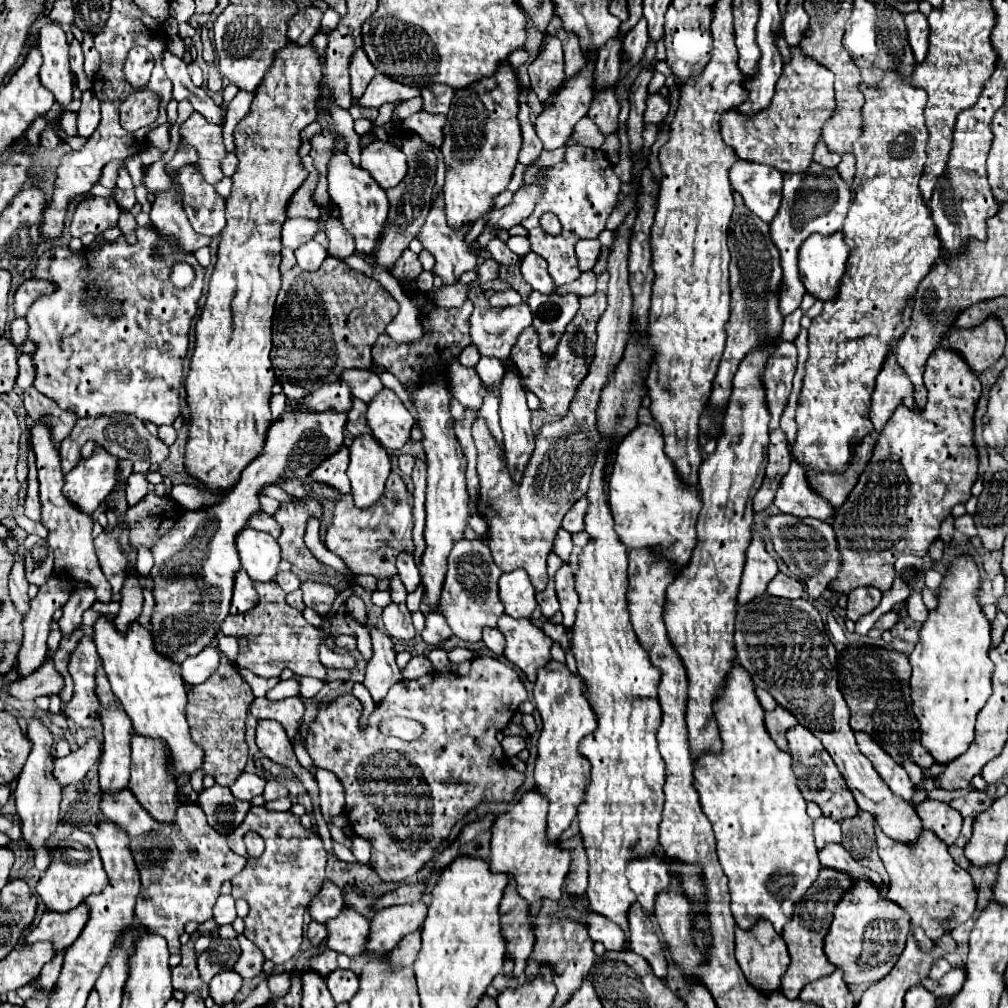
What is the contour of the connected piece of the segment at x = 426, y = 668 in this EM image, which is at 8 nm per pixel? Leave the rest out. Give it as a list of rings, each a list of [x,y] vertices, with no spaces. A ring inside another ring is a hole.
[[[415,655],[405,669],[401,669],[401,675],[403,679],[417,679],[425,673],[431,673],[433,671],[433,665],[429,663],[429,659],[425,655]]]

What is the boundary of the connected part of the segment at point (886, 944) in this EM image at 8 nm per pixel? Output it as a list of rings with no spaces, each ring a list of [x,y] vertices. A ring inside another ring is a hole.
[[[861,879],[843,895],[833,913],[833,923],[825,937],[825,955],[835,967],[843,969],[847,985],[869,987],[895,967],[901,955],[901,943],[905,943],[909,931],[911,919],[907,911],[901,911],[901,907],[887,897],[881,899],[877,887]]]

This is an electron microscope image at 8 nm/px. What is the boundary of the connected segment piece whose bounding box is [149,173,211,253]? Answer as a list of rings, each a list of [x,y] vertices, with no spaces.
[[[177,173],[169,175],[171,187],[167,191],[150,191],[155,195],[155,201],[151,203],[149,217],[153,227],[161,231],[163,235],[175,235],[181,243],[181,249],[195,253],[201,247],[207,247],[211,243],[209,237],[197,235],[185,215],[185,207],[181,207],[181,191],[177,183]]]

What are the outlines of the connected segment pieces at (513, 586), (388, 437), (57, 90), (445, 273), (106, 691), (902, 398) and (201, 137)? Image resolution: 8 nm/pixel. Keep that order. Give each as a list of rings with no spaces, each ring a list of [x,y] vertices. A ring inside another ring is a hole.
[[[521,569],[501,575],[499,599],[505,605],[505,613],[511,617],[531,617],[533,609],[537,607],[535,589]]]
[[[383,387],[367,407],[367,425],[385,449],[397,451],[409,441],[413,417],[403,401],[391,389]]]
[[[57,23],[41,27],[39,45],[43,65],[39,71],[41,83],[55,95],[55,101],[67,105],[71,101],[71,69],[69,69],[69,41]]]
[[[439,193],[431,205],[431,211],[427,215],[427,221],[425,225],[421,227],[417,239],[423,243],[423,247],[435,257],[435,273],[443,279],[445,285],[451,285],[455,283],[455,279],[465,273],[465,271],[471,271],[475,265],[477,265],[477,251],[473,251],[473,241],[467,241],[467,233],[469,229],[467,227],[449,227],[447,219],[445,219],[445,205],[443,205],[443,193]]]
[[[99,667],[97,669],[97,695],[101,699],[101,723],[103,723],[103,735],[105,735],[105,743],[103,743],[103,757],[101,757],[101,765],[99,765],[99,783],[101,783],[101,791],[103,793],[117,793],[123,791],[129,785],[129,765],[131,765],[131,733],[133,733],[133,725],[129,723],[129,717],[125,715],[125,711],[121,711],[121,705],[117,703],[117,697],[111,693],[109,681],[105,671]]]
[[[889,351],[881,375],[877,377],[877,387],[873,391],[873,403],[871,403],[871,421],[877,431],[885,427],[887,419],[891,417],[897,405],[907,405],[911,409],[915,407],[913,385],[899,369],[893,351]]]
[[[193,111],[181,125],[181,143],[193,147],[201,159],[221,159],[225,155],[221,127],[209,123],[201,113]]]

